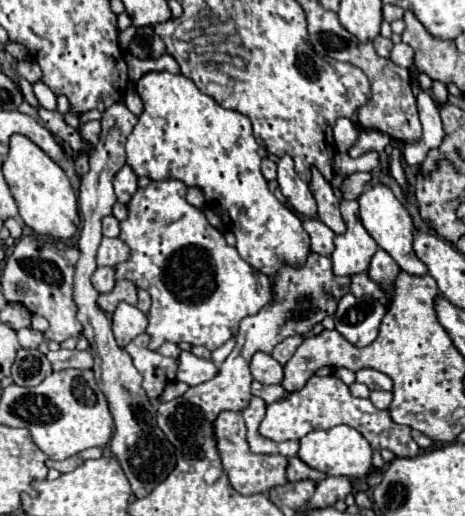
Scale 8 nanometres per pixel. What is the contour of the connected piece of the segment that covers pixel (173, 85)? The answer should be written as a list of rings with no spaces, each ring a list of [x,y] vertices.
[[[146,73],[138,83],[136,91],[144,101],[144,111],[138,117],[138,123],[134,131],[128,135],[126,141],[126,165],[132,167],[132,171],[138,177],[150,177],[152,181],[164,181],[164,179],[178,179],[186,183],[186,187],[198,187],[202,189],[206,203],[210,207],[218,207],[216,211],[228,231],[236,235],[236,247],[244,261],[248,261],[254,269],[274,279],[276,271],[284,263],[300,265],[310,253],[308,247],[308,233],[304,231],[300,219],[296,213],[286,209],[268,189],[268,183],[260,171],[260,161],[268,155],[266,149],[262,149],[254,135],[252,135],[252,123],[246,115],[238,111],[228,111],[220,107],[212,97],[204,95],[192,79],[184,75],[172,75],[172,73]]]

